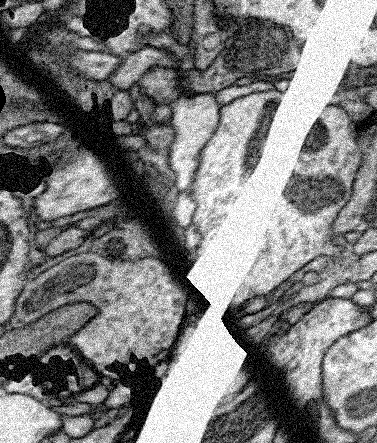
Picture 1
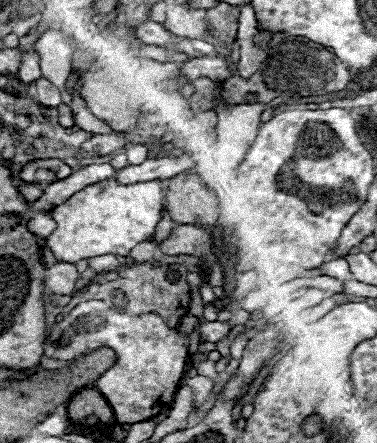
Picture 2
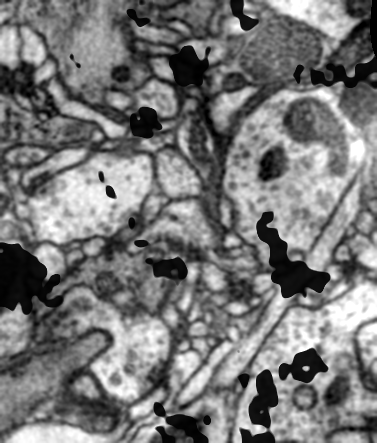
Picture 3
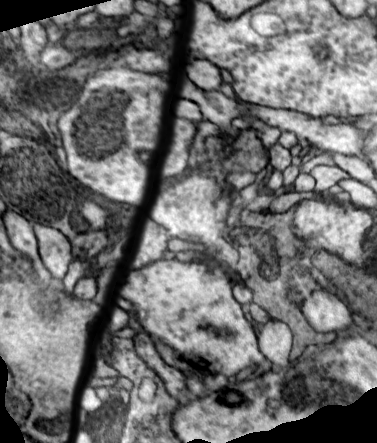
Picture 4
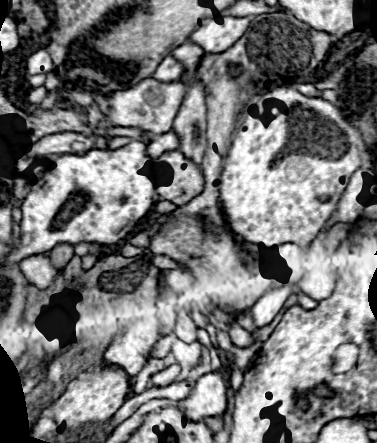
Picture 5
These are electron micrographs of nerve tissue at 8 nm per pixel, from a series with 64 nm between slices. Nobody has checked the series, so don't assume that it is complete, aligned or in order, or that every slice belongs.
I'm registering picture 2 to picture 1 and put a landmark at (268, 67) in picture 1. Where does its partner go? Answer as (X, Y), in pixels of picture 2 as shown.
(310, 85)

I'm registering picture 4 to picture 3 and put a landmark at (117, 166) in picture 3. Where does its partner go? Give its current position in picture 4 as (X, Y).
(158, 303)

